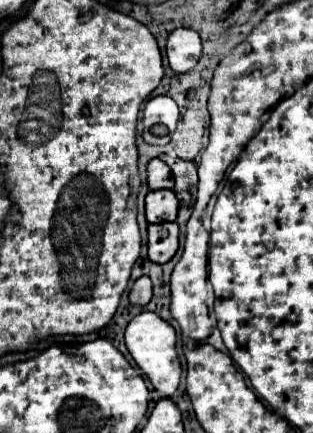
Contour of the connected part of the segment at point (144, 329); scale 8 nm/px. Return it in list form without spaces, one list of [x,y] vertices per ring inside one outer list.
[[[150,311],[136,315],[126,327],[126,347],[132,355],[132,359],[144,371],[144,375],[152,381],[154,389],[158,393],[162,393],[164,397],[170,397],[178,389],[180,375],[182,375],[182,367],[180,367],[174,345],[176,345],[176,333],[174,333],[172,325],[168,325],[166,321],[162,321],[158,315],[150,313]]]

